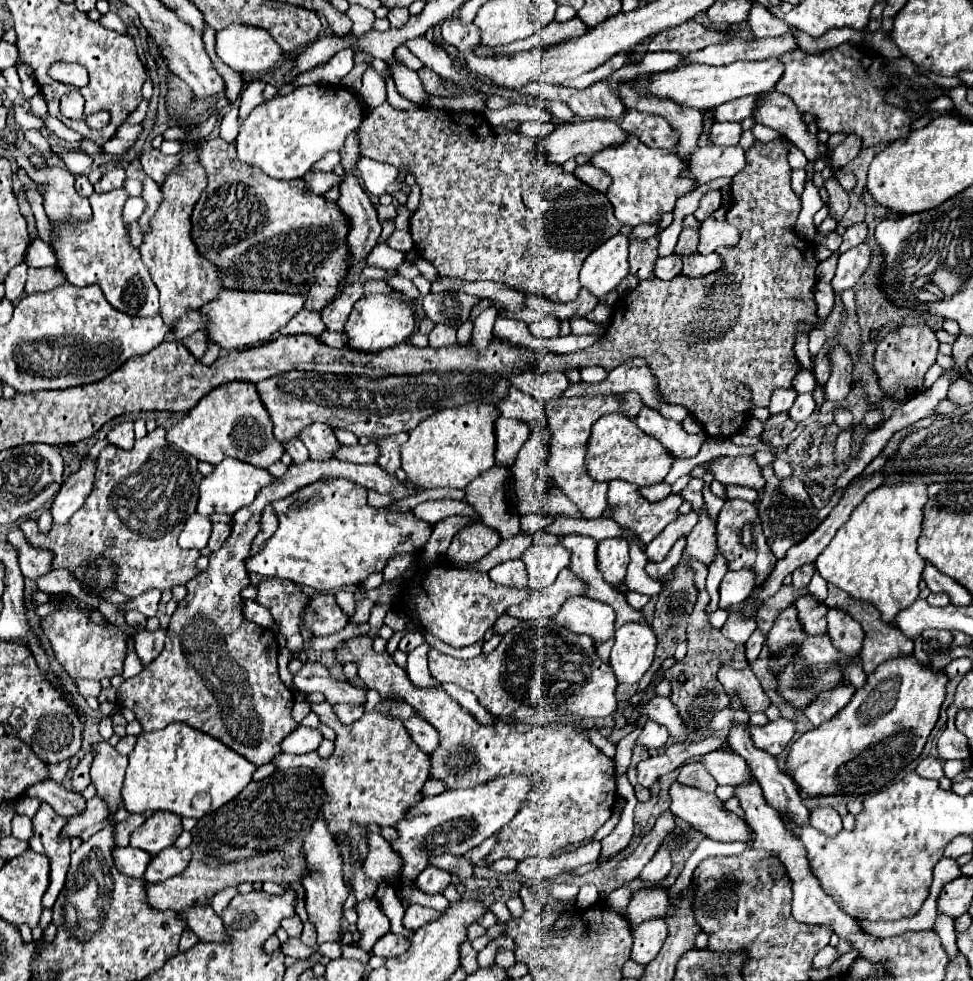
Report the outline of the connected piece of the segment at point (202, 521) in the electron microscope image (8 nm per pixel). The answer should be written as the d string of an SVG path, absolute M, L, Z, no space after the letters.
M194 514L188 518L180 538L178 538L178 544L182 548L196 548L196 550L202 550L206 544L208 544L208 538L210 538L210 520L208 518L202 518L200 514Z

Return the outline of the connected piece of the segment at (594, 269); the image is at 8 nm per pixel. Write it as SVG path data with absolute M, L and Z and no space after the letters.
M616 234L598 246L580 270L580 284L596 298L614 290L628 274L628 236Z

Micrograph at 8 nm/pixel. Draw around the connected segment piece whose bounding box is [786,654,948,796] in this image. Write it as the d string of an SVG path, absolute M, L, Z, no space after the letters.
M914 654L882 662L878 670L866 676L866 684L854 692L854 698L846 704L844 710L840 710L830 722L824 722L822 726L802 734L792 744L786 762L788 764L786 772L810 796L822 794L866 796L878 792L880 788L892 784L896 776L920 756L932 728L938 722L940 706L946 698L946 684L948 676L942 670L934 672L930 666L920 664Z

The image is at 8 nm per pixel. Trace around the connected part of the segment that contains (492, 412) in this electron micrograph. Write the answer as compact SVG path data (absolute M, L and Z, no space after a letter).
M464 404L460 408L446 408L434 412L430 418L420 422L410 432L410 438L402 444L400 462L408 480L420 488L466 488L470 480L494 466L494 422L498 416L500 412L492 404Z

